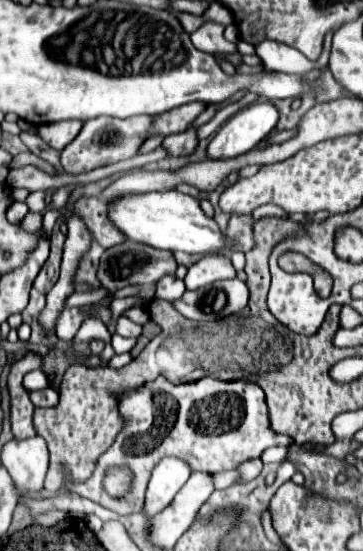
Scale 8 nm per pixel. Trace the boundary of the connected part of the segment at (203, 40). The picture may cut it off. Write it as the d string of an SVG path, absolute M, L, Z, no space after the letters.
M203 22L199 26L199 30L195 30L191 34L191 42L195 48L203 50L203 52L209 52L209 54L231 54L231 52L237 52L235 44L227 42L221 34L221 24L215 24L215 22Z

